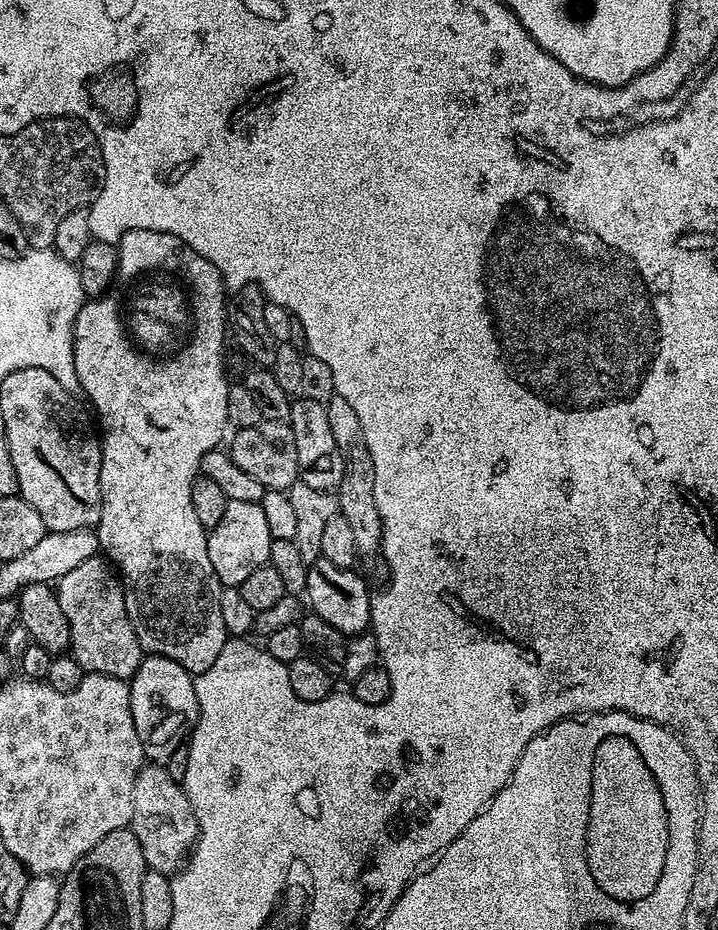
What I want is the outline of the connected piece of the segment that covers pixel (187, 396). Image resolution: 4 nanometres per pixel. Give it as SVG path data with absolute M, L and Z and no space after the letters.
M130 230L120 237L118 251L114 283L103 294L81 303L73 326L74 370L80 379L83 395L88 395L92 399L93 406L96 407L95 415L98 417L98 428L102 433L100 521L96 523L94 531L100 539L103 555L118 569L118 575L124 585L126 614L134 626L134 634L138 634L140 647L145 653L165 656L178 662L178 666L182 666L187 672L199 674L210 670L210 666L214 666L214 658L222 654L224 643L230 638L226 630L226 622L222 622L222 585L218 574L214 574L214 566L210 566L208 532L202 526L202 522L198 522L194 514L194 502L190 498L190 490L200 472L202 458L208 452L217 451L219 444L216 443L223 438L224 428L229 427L226 398L230 380L224 377L226 327L220 320L220 279L216 277L216 272L212 272L212 264L206 262L202 254L190 250L190 246L186 246L174 234L154 230Z

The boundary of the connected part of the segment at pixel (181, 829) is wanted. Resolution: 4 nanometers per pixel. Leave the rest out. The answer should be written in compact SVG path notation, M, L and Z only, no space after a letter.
M156 762L145 763L138 778L134 778L130 827L138 838L138 846L142 846L145 865L151 871L171 877L184 867L196 845L200 827L181 781L170 778L167 767Z

